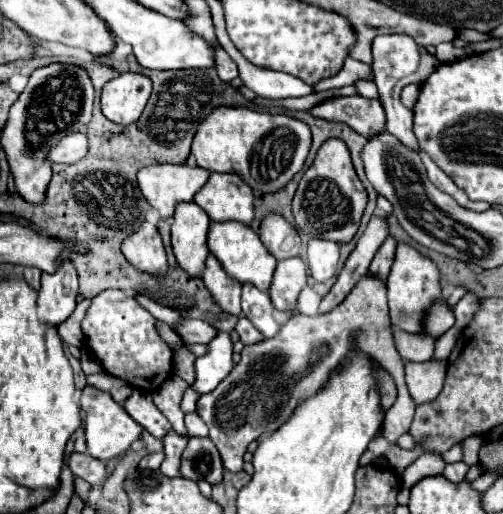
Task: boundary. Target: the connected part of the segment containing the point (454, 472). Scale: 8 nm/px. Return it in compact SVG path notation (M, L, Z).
M458 461L458 463L446 465L446 469L444 469L444 477L446 477L448 481L452 481L452 483L460 483L460 481L464 479L466 471L468 471L468 465L462 463L462 461Z

